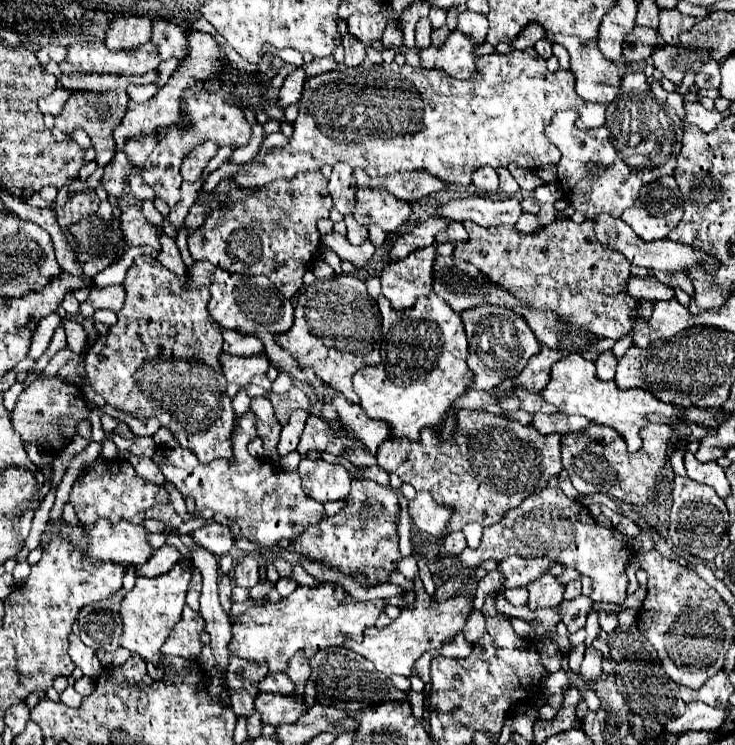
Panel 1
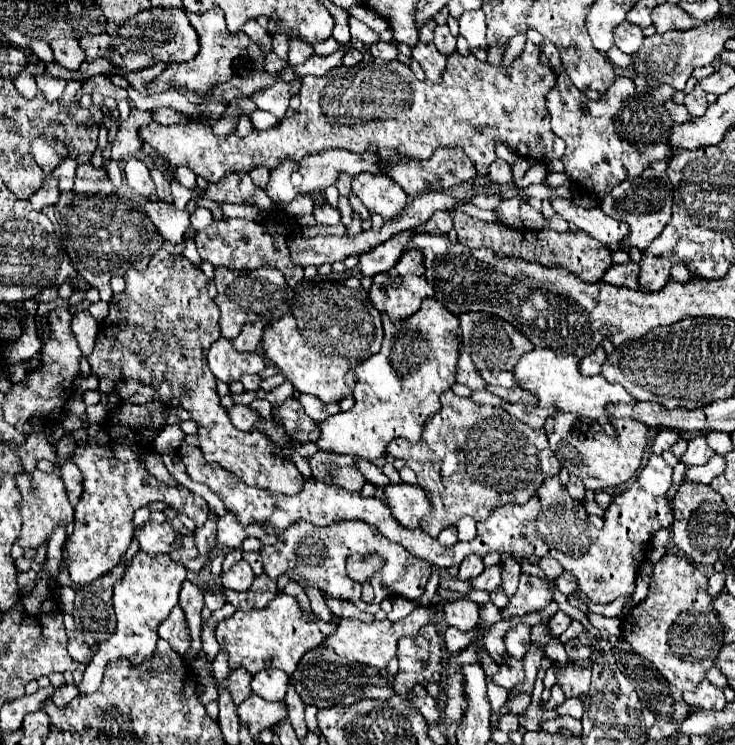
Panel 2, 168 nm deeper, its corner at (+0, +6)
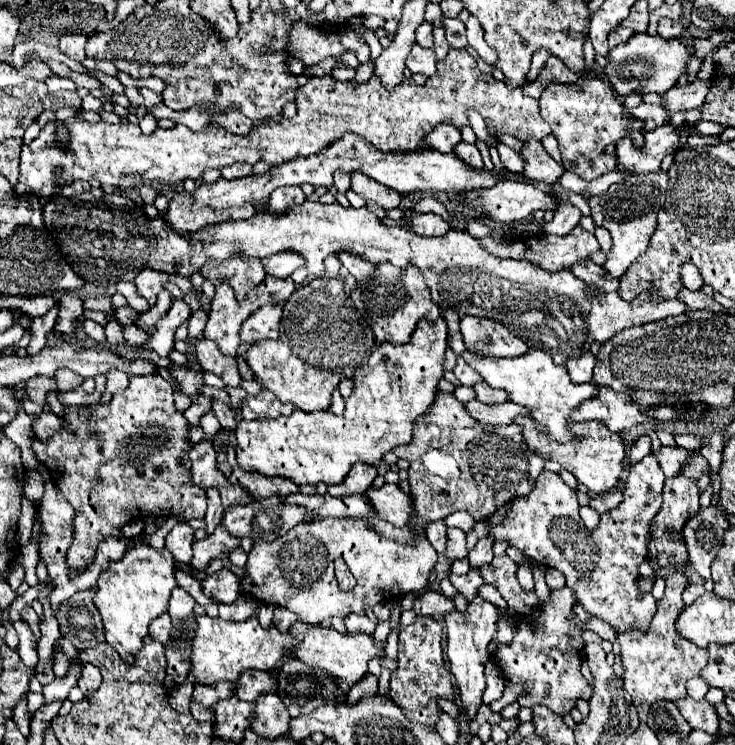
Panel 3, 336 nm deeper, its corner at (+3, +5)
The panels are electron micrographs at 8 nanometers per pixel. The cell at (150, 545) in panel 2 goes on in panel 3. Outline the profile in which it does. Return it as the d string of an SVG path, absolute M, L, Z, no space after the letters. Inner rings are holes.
M182 522L172 528L172 532L166 536L166 548L172 552L172 556L184 564L192 560L192 544L194 544L194 530Z

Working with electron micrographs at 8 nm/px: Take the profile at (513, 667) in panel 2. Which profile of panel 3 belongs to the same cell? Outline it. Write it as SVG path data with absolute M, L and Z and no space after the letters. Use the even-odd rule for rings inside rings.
M566 586L552 590L548 604L542 604L528 616L519 617L512 642L496 648L494 662L502 670L504 678L524 684L524 694L518 698L520 706L532 708L536 704L544 704L556 714L568 714L576 706L578 698L588 700L588 696L592 696L592 690L580 672L582 652L586 646L582 632L593 631L610 643L616 641L616 632L610 624L596 617L587 622L578 620L578 616L572 612L576 602L572 588Z

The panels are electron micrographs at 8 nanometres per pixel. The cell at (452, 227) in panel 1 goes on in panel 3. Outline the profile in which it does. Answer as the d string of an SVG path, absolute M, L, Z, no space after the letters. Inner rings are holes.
M420 214L412 224L404 224L404 228L412 228L418 236L444 236L444 232L450 230L448 222L436 214Z

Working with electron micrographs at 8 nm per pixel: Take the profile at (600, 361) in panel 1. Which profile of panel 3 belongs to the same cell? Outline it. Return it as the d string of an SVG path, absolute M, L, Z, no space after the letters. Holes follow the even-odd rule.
M586 352L580 358L570 358L566 364L566 370L570 374L570 380L574 384L584 384L584 382L592 382L592 368L594 368L594 354Z

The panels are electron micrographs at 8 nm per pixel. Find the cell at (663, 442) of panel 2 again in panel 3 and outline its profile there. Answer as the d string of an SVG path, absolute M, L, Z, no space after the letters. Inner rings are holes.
M642 436L640 440L636 440L632 446L630 446L630 464L636 464L638 460L642 460L646 454L652 452L652 444L650 444L650 438L648 436Z

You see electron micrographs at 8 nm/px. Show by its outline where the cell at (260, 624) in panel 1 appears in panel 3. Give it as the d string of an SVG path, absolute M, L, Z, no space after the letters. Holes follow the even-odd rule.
M198 616L190 654L190 674L196 684L214 684L220 680L234 682L250 668L268 672L284 658L284 650L292 652L298 642L300 636L296 638L290 632L282 634L274 626L270 630L262 630L258 618L250 618L246 622L226 622L220 618Z

